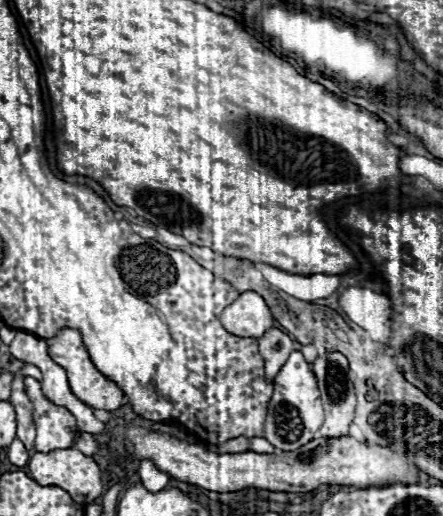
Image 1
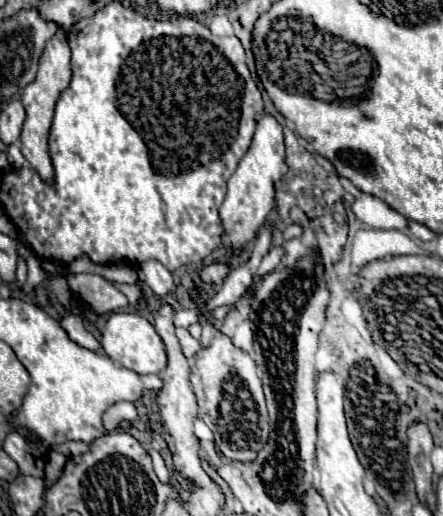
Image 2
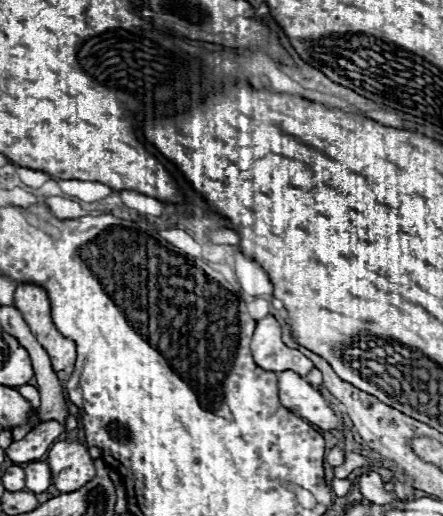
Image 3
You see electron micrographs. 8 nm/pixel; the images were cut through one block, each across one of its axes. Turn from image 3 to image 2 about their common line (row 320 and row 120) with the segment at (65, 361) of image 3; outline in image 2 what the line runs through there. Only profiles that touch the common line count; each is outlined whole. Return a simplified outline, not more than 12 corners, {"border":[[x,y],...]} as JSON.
{"border":[[66,32],[40,58],[22,92],[22,154],[54,182],[48,132],[54,106],[72,78]]}

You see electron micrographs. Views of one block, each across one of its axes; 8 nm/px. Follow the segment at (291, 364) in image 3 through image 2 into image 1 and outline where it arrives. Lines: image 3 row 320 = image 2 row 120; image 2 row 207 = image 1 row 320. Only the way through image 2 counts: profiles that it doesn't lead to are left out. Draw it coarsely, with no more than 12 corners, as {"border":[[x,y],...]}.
{"border":[[256,292],[224,308],[224,328],[242,338],[262,338],[274,318]]}

